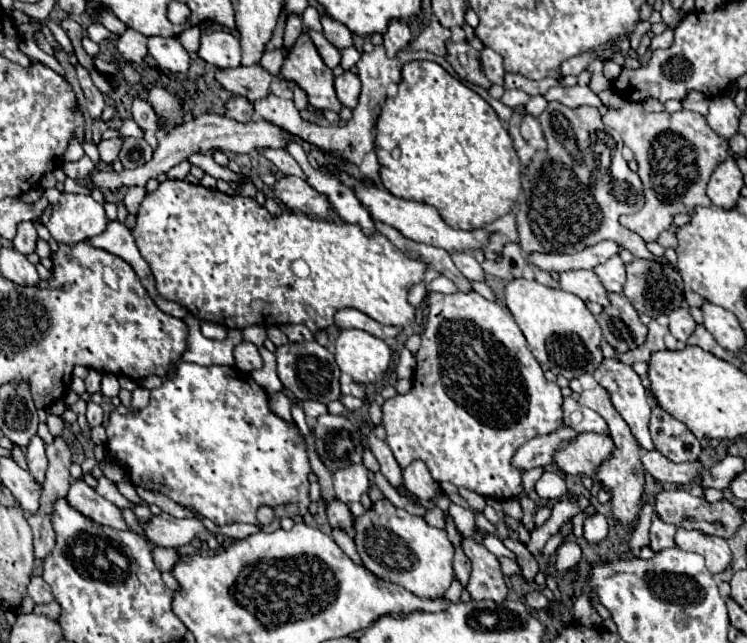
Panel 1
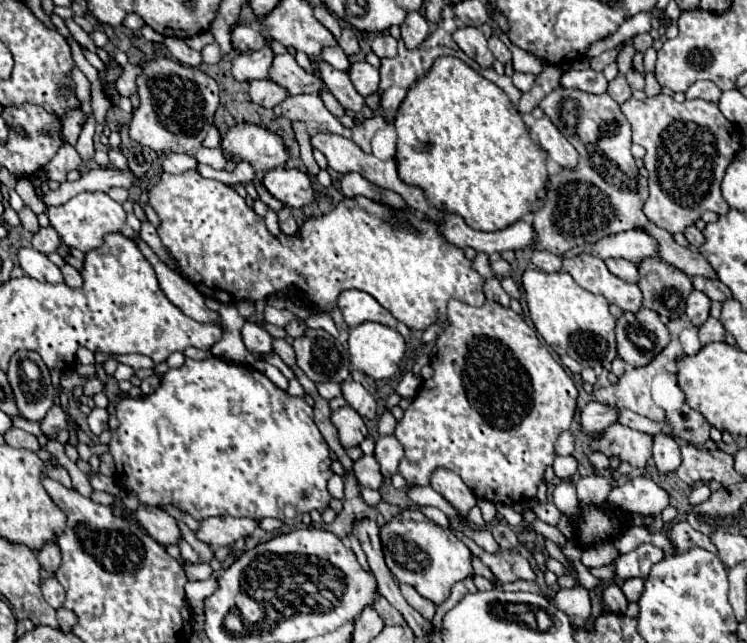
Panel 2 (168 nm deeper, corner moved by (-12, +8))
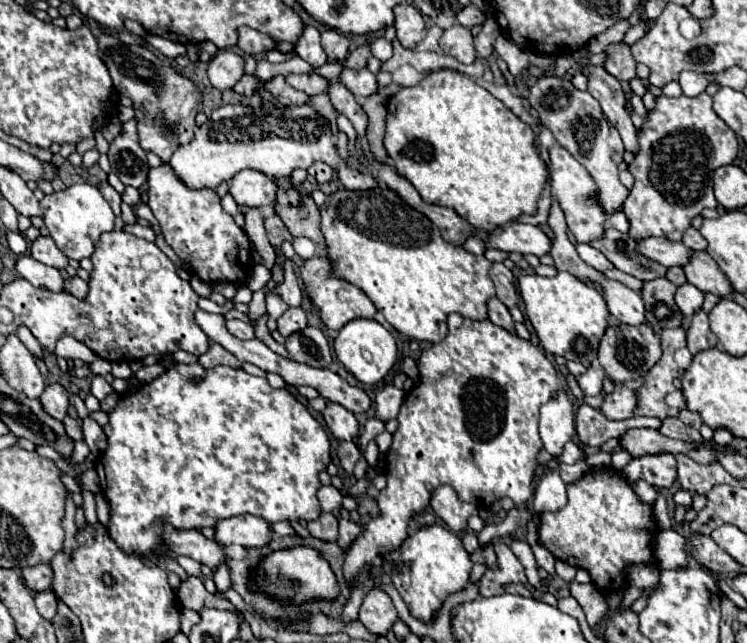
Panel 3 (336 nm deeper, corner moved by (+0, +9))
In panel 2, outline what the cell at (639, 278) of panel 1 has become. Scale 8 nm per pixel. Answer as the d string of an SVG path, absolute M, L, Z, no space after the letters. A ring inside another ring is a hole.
M648 257L638 265L638 287L644 295L642 305L656 311L662 319L684 317L686 297L692 293L690 277L662 259Z

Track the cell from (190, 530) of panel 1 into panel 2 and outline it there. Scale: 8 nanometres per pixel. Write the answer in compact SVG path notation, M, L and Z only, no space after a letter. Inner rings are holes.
M206 517L200 521L200 527L194 531L196 537L208 543L212 549L226 547L240 537L248 537L256 529L254 519L246 517Z

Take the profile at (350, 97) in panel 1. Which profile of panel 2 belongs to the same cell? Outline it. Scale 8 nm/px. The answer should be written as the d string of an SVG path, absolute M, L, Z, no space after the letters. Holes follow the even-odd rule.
M358 61L358 63L352 63L350 67L350 79L356 87L356 91L362 95L362 97L368 97L372 93L376 93L378 89L378 69L374 69L370 63L366 61Z

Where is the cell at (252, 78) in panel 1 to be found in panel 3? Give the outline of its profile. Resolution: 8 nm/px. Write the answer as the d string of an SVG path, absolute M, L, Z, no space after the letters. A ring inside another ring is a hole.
M290 74L290 76L286 76L286 82L290 86L294 86L296 90L302 90L310 96L322 94L328 90L328 80L320 74Z

